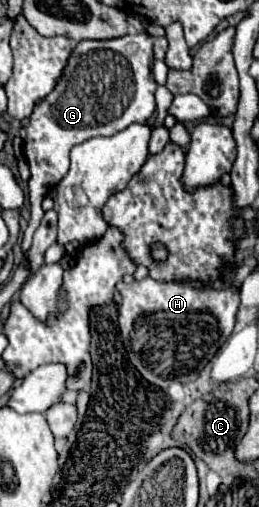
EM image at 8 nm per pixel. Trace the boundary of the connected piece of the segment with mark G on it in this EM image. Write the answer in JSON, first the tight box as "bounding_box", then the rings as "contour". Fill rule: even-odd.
{"bounding_box":[20,32,158,252],"contour":[[[146,32],[126,34],[114,40],[78,42],[54,90],[34,108],[32,116],[22,126],[20,138],[24,142],[24,158],[30,166],[28,198],[32,212],[22,238],[24,252],[30,248],[32,234],[44,216],[40,208],[44,196],[68,172],[70,150],[94,136],[112,136],[130,124],[148,124],[148,118],[156,110],[154,92],[158,86],[152,76],[152,42],[154,40]],[[126,62],[130,70],[126,70]]]}

